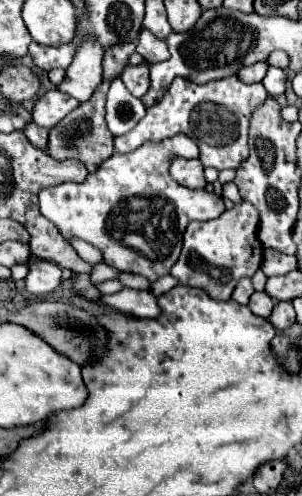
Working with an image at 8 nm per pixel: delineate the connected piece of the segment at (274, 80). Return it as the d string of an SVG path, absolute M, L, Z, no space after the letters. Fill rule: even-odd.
M268 67L268 73L266 73L266 77L262 79L262 85L266 87L268 95L270 95L270 97L282 95L284 89L286 89L284 83L286 83L286 73L284 73L282 69L278 69L278 67Z

